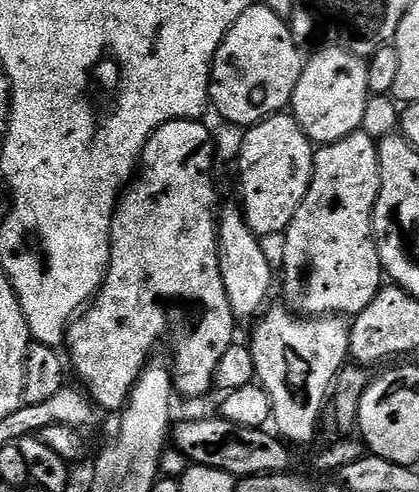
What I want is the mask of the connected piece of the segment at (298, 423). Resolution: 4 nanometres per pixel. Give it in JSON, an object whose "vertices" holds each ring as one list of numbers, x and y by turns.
{"vertices":[[269,307,254,324,256,329,252,332,250,347,256,367,256,380,260,387,266,390,272,403,271,423,276,424,275,431,289,445,312,444,316,440,316,431,320,428,320,415,323,412,325,415,330,393,333,391,340,373,344,371,350,360,348,354,350,328,343,319,335,316,305,318,288,311,287,307,279,307]]}

